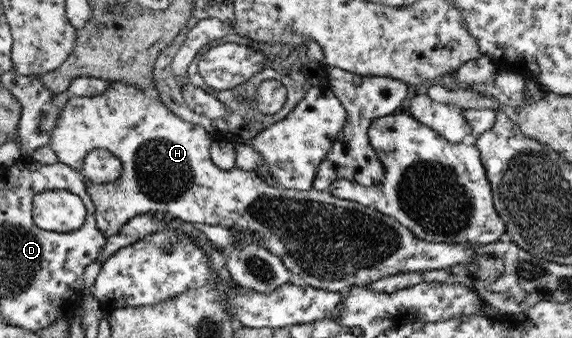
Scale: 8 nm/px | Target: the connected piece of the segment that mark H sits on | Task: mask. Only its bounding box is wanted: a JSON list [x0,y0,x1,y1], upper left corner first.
[48,81,475,293]

